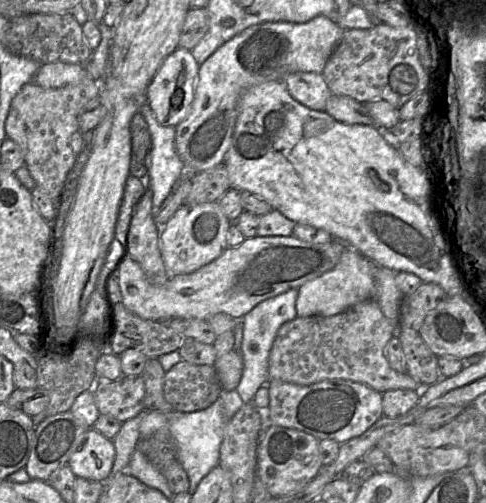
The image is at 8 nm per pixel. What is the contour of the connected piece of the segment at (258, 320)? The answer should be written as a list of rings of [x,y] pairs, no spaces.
[[[293,288],[273,298],[266,299],[241,318],[243,324],[243,340],[241,345],[241,355],[243,358],[242,378],[236,390],[222,390],[219,396],[222,400],[226,421],[229,422],[243,404],[252,402],[257,390],[268,383],[269,353],[281,325],[297,317],[296,300],[298,293],[299,288]]]

